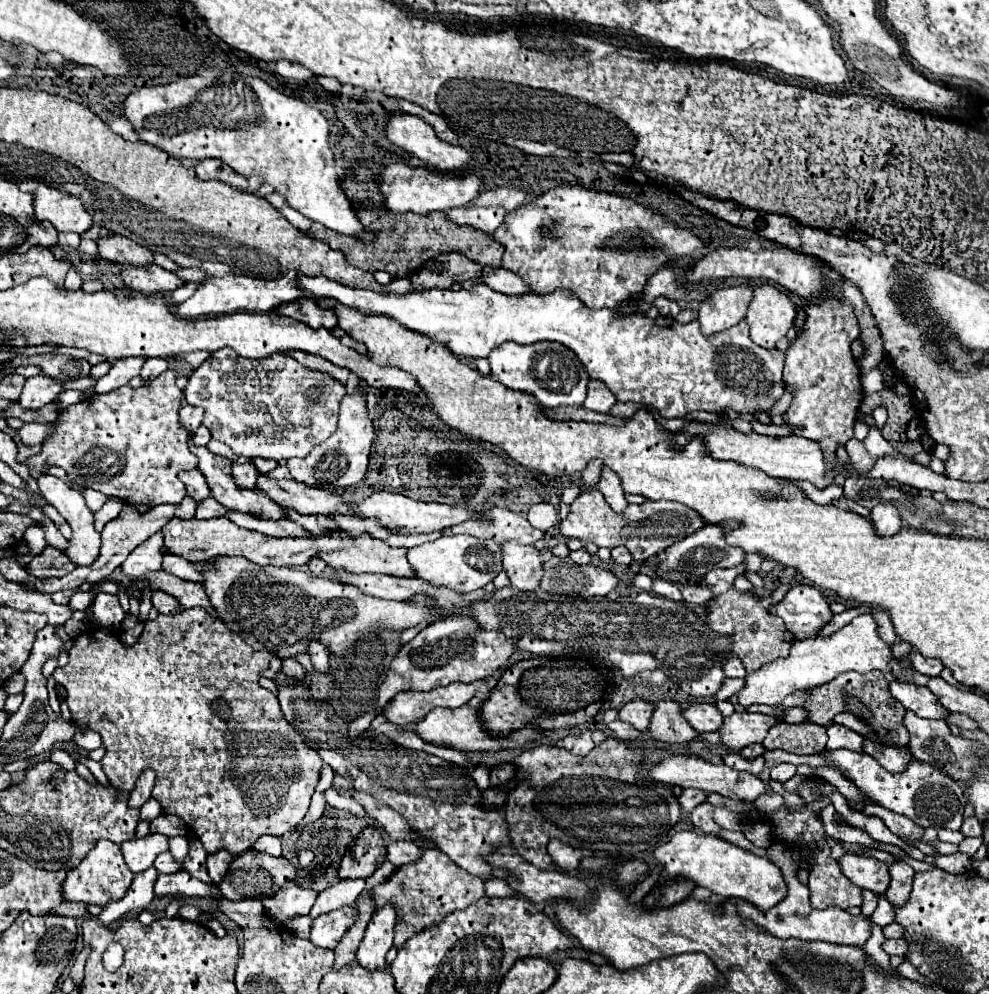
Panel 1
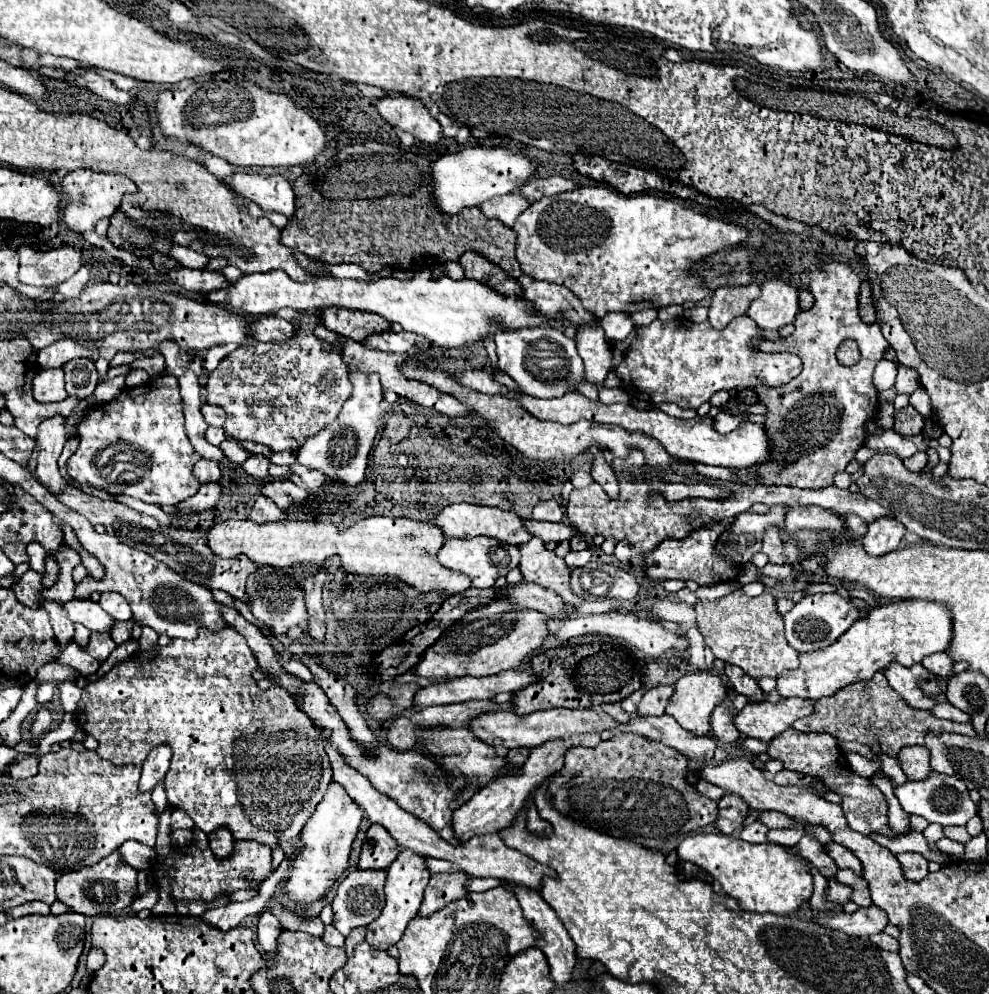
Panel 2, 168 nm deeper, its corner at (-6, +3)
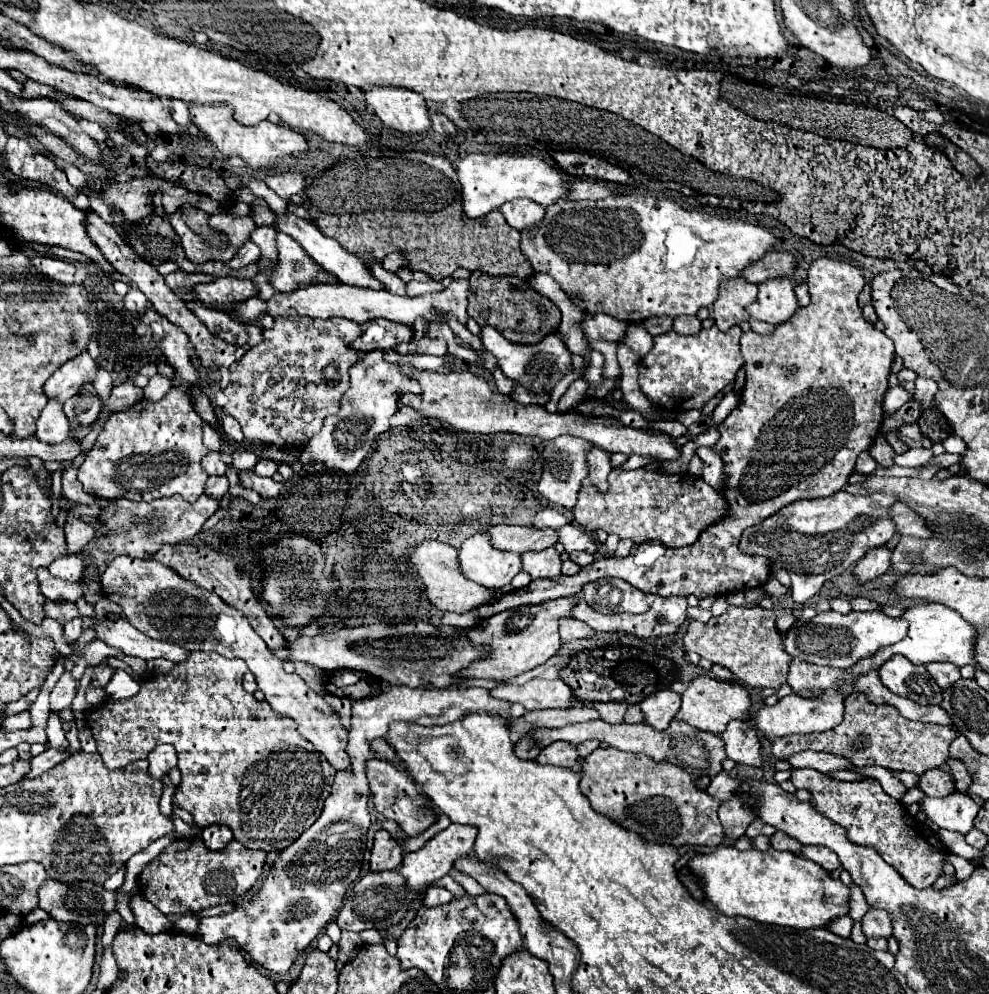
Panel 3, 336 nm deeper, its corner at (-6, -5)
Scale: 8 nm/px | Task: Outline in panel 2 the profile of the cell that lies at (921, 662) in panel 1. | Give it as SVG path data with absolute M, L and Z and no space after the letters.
M933 653L923 659L923 667L927 667L935 675L949 677L951 669L953 669L953 659L949 653Z

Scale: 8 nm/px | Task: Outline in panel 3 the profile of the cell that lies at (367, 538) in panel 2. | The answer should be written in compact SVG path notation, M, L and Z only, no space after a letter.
M435 539L423 541L419 545L409 547L405 557L407 557L405 565L421 577L425 591L427 591L427 599L441 611L467 613L467 611L473 611L479 605L491 601L497 595L497 591L487 591L487 587L481 587L481 585L463 577L463 573L459 571L459 565L457 565L457 549L453 549L447 543L441 543Z

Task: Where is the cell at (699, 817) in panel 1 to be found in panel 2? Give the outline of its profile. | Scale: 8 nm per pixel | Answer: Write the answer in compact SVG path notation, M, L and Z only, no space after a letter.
M723 795L719 801L719 821L715 827L723 835L733 835L749 815L747 803L739 795Z

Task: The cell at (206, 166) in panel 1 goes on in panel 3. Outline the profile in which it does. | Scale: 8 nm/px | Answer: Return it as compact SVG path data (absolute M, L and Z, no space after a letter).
M287 209L285 213L275 213L275 227L277 227L279 231L291 235L291 237L307 251L309 257L313 257L325 271L329 271L329 273L333 273L335 277L339 277L341 283L357 285L357 287L371 287L371 289L383 287L383 285L371 275L371 271L365 267L365 263L363 263L359 257L355 257L355 255L351 255L349 251L345 251L335 239L321 235L321 231L319 231L313 223L309 223L307 219L299 219L293 211Z

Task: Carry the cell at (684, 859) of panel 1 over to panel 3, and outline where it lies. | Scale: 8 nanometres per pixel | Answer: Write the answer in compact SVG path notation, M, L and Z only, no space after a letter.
M721 845L713 853L695 855L689 861L707 899L727 917L747 917L759 923L783 925L793 929L825 927L831 919L847 913L849 889L831 879L817 863L791 851L739 851L733 845Z

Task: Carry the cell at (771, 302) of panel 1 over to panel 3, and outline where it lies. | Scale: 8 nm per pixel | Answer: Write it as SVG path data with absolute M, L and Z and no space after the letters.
M777 277L759 283L757 301L747 307L747 313L757 321L779 325L789 321L797 309L799 305L793 293L793 283L787 277Z

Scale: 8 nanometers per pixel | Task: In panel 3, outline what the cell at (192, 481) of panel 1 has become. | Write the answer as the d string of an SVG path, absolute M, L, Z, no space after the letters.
M207 453L201 459L201 467L207 475L225 475L225 471L227 471L227 465L223 463L221 453Z

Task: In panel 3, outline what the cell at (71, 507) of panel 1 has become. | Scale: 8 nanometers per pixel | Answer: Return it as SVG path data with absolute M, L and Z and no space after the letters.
M59 403L45 405L41 417L37 419L35 437L47 445L63 443L69 437L69 425L67 425L67 417L63 415L63 405Z

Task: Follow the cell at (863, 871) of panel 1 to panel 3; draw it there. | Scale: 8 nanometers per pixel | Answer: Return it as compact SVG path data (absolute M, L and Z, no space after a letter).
M807 845L803 847L803 857L815 861L817 865L821 865L825 871L835 871L835 869L841 869L841 861L839 857L831 851L831 849L825 849L825 847L817 847L817 845Z

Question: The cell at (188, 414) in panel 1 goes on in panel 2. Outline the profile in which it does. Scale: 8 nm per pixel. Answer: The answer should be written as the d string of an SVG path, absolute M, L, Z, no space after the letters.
M205 403L205 405L201 407L201 411L203 411L203 415L205 415L205 419L207 419L207 423L209 423L209 425L223 427L223 423L225 423L225 411L223 411L221 407Z

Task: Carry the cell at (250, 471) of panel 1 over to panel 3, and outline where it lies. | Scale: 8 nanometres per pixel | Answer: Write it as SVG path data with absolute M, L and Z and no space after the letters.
M259 459L255 469L253 469L259 477L271 477L277 471L277 465L271 459Z

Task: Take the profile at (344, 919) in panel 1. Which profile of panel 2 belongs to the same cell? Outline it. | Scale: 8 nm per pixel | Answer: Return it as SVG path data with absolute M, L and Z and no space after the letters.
M357 869L357 871L351 871L337 887L337 897L333 899L331 907L333 907L333 913L335 913L335 919L333 919L333 927L347 935L351 929L355 927L365 927L369 925L373 919L377 919L377 915L381 915L383 907L385 907L385 891L383 891L383 885L385 885L385 879L387 879L387 871L379 869L379 871L363 871L363 869Z

